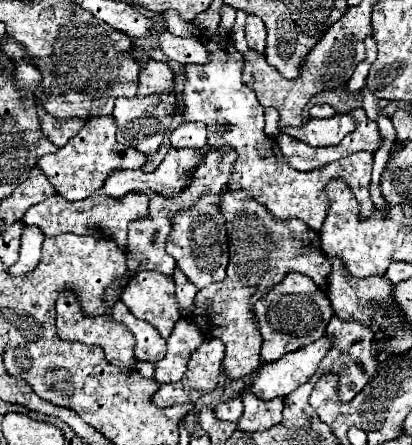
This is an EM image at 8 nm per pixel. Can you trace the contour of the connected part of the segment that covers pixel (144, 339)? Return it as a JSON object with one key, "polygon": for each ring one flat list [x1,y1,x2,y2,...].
{"polygon":[[118,301,112,309,112,317,120,323,124,323,136,337,136,359,138,361,148,361,148,363,158,363,166,355,166,341,156,333,156,327,148,325,146,321,136,319,128,307]]}

